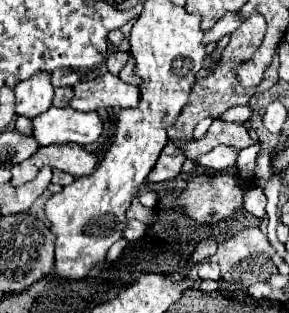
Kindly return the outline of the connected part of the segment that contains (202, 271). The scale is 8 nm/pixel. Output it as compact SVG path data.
M202 263L198 269L198 277L218 281L220 279L220 267L216 263Z

